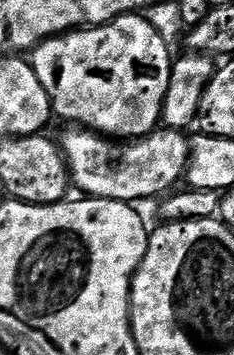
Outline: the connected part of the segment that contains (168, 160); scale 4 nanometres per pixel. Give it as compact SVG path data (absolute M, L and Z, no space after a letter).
M70 127L60 140L60 152L66 159L66 168L70 170L70 179L75 186L83 189L83 194L92 197L103 197L113 201L139 203L149 197L161 198L175 188L177 181L186 176L190 165L190 141L185 132L176 129L159 128L146 137L137 138L129 143L115 143L111 138L101 136L81 127Z

